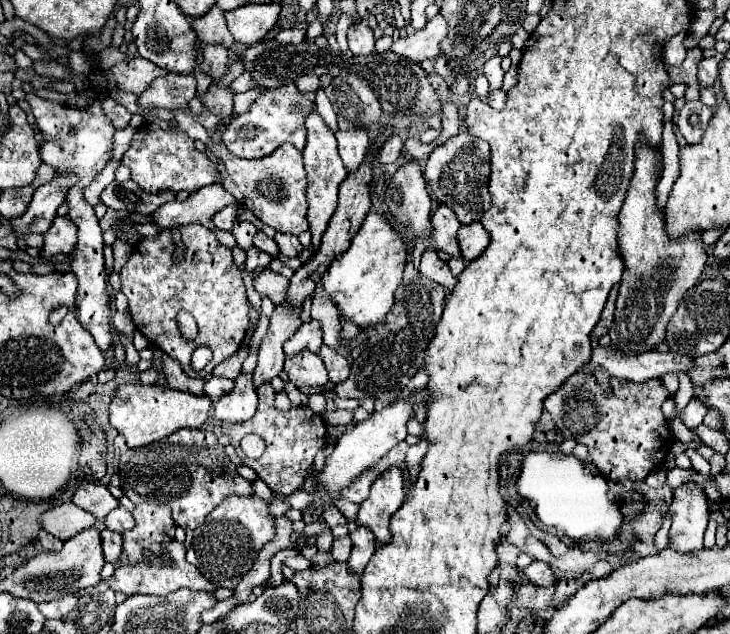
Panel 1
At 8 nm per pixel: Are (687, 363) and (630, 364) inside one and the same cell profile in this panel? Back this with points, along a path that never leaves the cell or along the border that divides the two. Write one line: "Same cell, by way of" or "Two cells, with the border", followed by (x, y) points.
Same cell, by way of (649, 372)

